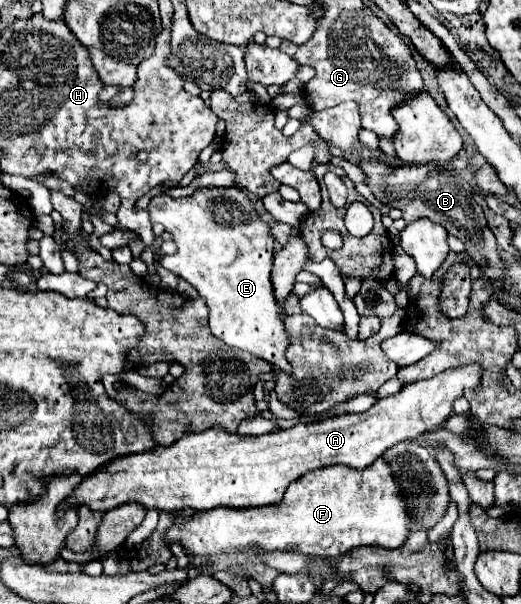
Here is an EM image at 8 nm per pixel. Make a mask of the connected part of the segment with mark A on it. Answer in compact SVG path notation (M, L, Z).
M467 364L457 366L451 370L445 370L429 380L419 380L413 384L403 386L395 396L377 400L375 406L361 414L343 414L329 420L323 420L319 424L299 424L289 430L277 430L263 436L239 436L229 434L225 430L209 428L199 434L185 434L177 442L165 448L153 448L139 454L129 454L115 458L107 464L107 468L97 470L97 474L87 476L79 488L73 492L73 496L59 506L59 516L67 506L81 506L87 504L95 512L109 512L125 502L139 502L147 510L211 510L217 506L229 506L229 508L251 508L251 506L265 506L265 504L277 504L283 500L283 494L291 482L305 476L307 472L313 472L317 468L327 468L335 464L349 466L353 470L365 470L377 456L381 456L385 450L395 446L403 440L413 440L421 436L423 432L435 430L451 416L451 404L455 398L463 396L465 388L479 386L481 380L481 366L479 364Z

